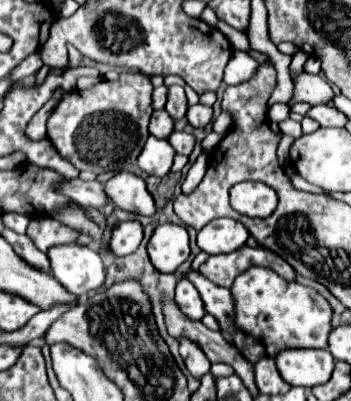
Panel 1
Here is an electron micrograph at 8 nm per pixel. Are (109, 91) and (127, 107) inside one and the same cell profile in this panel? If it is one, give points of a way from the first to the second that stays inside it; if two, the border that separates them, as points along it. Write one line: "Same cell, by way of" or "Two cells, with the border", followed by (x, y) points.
Same cell, by way of (114, 102)

